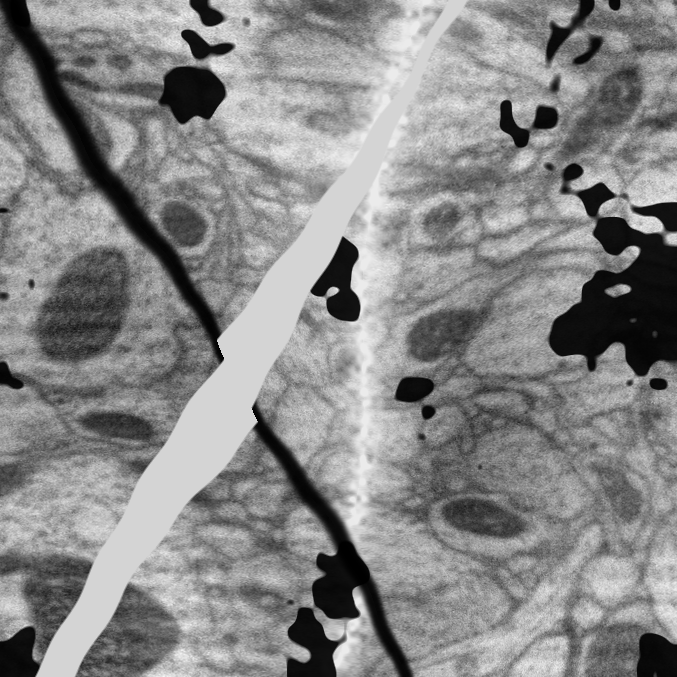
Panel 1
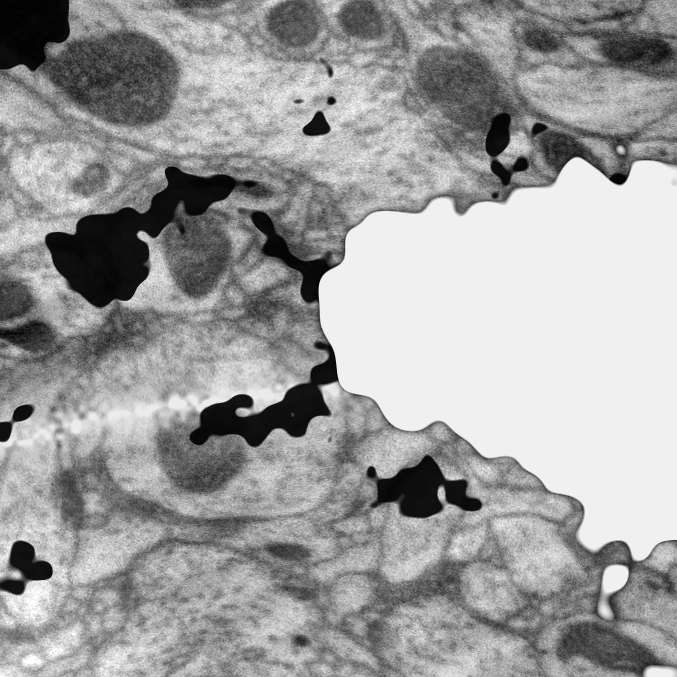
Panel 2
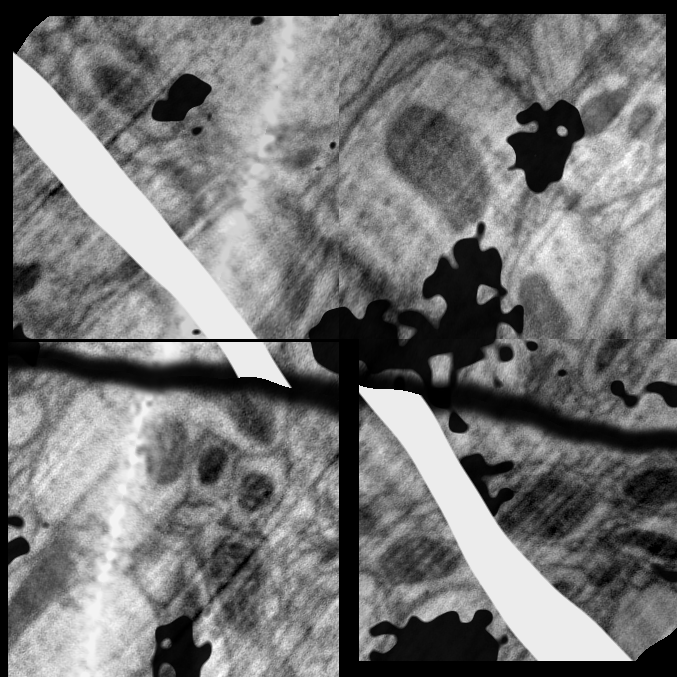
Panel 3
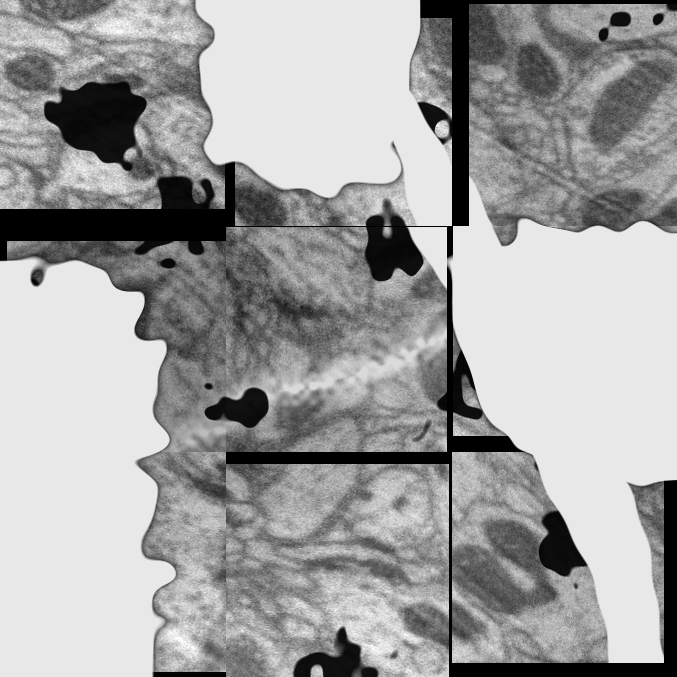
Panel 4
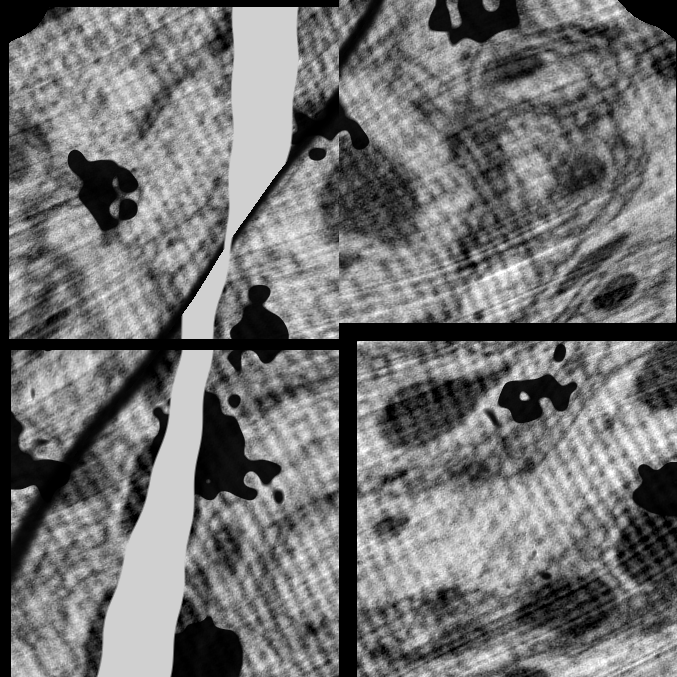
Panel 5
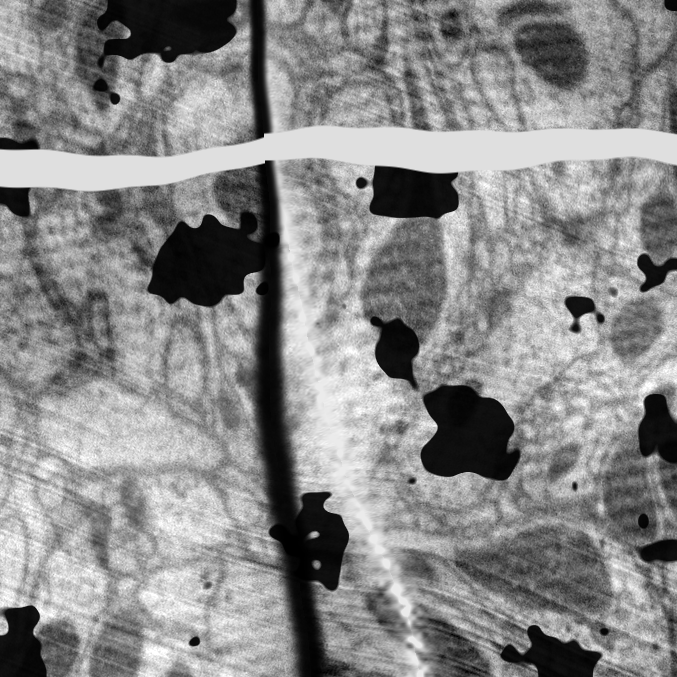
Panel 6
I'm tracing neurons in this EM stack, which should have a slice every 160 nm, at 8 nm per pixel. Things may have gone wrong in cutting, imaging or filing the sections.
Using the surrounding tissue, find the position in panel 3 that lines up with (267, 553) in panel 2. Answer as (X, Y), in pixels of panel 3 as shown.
(325, 131)

